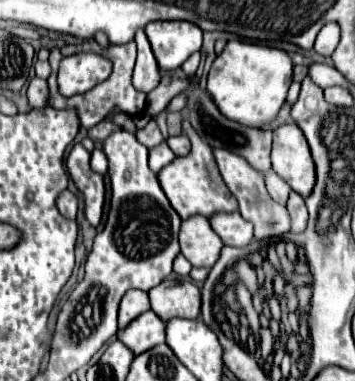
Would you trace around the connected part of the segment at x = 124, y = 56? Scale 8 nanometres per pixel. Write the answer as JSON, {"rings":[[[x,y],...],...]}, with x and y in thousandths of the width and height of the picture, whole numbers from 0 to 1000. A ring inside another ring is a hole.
{"rings":[[[237,108],[225,118],[186,118],[175,129],[152,129],[141,139],[141,171],[146,171],[146,197],[135,207],[135,223],[141,223],[141,276],[152,286],[214,286],[220,297],[220,312],[225,312],[225,328],[231,333],[265,333],[276,328],[321,281],[332,281],[344,297],[361,297],[361,302],[389,302],[406,291],[411,281],[411,249],[383,239],[377,223],[372,223],[372,186],[377,186],[377,160],[383,160],[383,113],[366,108],[355,118],[310,118],[304,129],[287,129],[270,108]],[[225,134],[259,134],[259,139],[282,139],[282,144],[299,144],[315,171],[321,171],[321,192],[310,192],[310,202],[293,213],[293,218],[276,218],[270,228],[259,228],[254,239],[231,244],[231,249],[208,249],[208,255],[180,255],[169,239],[163,239],[163,218],[158,218],[158,202],[163,202],[163,171],[169,160],[180,155],[180,144],[208,144],[208,139],[225,139]]]}

